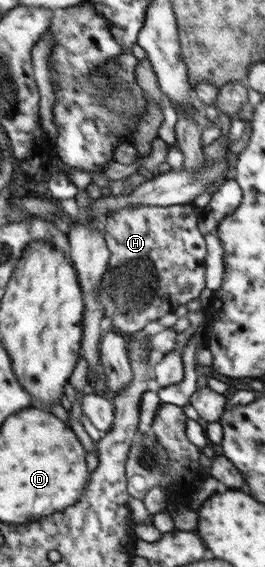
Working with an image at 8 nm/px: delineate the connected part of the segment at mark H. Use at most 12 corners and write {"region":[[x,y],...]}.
{"region":[[190,203],[103,220],[103,317],[125,338],[204,289]]}

